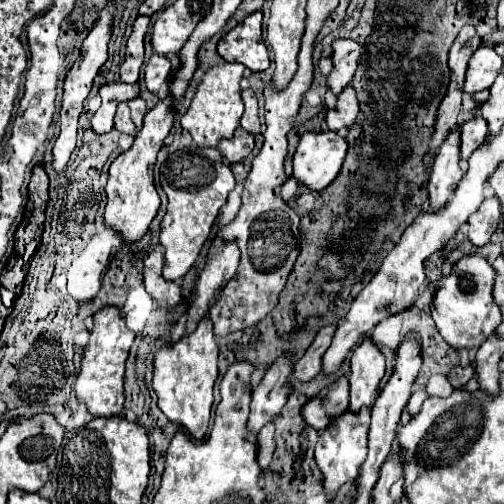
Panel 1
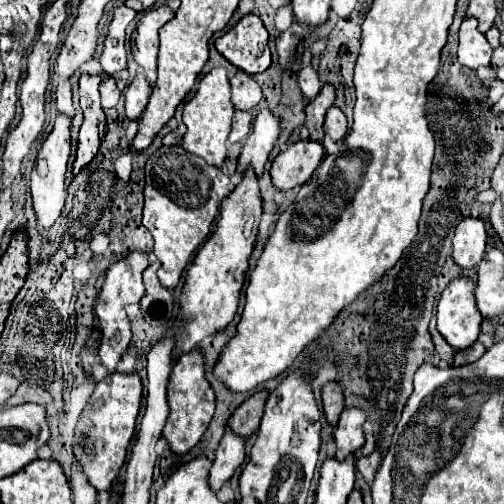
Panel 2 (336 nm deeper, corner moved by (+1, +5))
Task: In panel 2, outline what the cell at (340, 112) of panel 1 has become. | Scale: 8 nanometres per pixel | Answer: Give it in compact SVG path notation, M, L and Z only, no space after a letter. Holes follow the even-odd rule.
M333 105L333 107L327 111L323 129L325 129L325 135L327 135L329 139L333 139L333 141L339 141L339 139L345 137L345 133L347 133L347 119L345 119L345 115L343 115L343 111L341 111L339 107Z

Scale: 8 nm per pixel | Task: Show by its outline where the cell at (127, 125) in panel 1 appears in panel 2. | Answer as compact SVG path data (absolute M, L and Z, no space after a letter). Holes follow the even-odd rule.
M113 77L101 83L99 93L101 93L101 107L103 107L103 109L113 109L113 107L119 103L121 91L117 89L117 85L115 85L115 79L113 79Z

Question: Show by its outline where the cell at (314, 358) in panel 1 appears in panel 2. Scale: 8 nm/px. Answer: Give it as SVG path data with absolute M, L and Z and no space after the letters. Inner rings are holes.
M259 391L255 395L251 395L247 401L243 401L237 411L231 415L229 419L229 427L239 433L239 435L251 435L253 431L259 429L261 423L261 415L263 415L263 407L265 401L269 397L269 391Z

